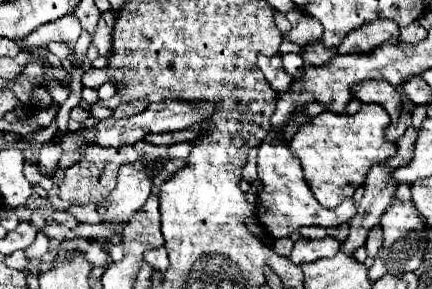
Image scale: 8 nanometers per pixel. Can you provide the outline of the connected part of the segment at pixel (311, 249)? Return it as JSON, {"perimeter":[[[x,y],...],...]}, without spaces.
{"perimeter":[[[300,238],[294,244],[294,250],[290,254],[290,260],[294,264],[304,264],[304,262],[316,262],[318,258],[328,258],[334,256],[340,250],[340,242],[336,238],[322,238],[322,240],[306,240]]]}

